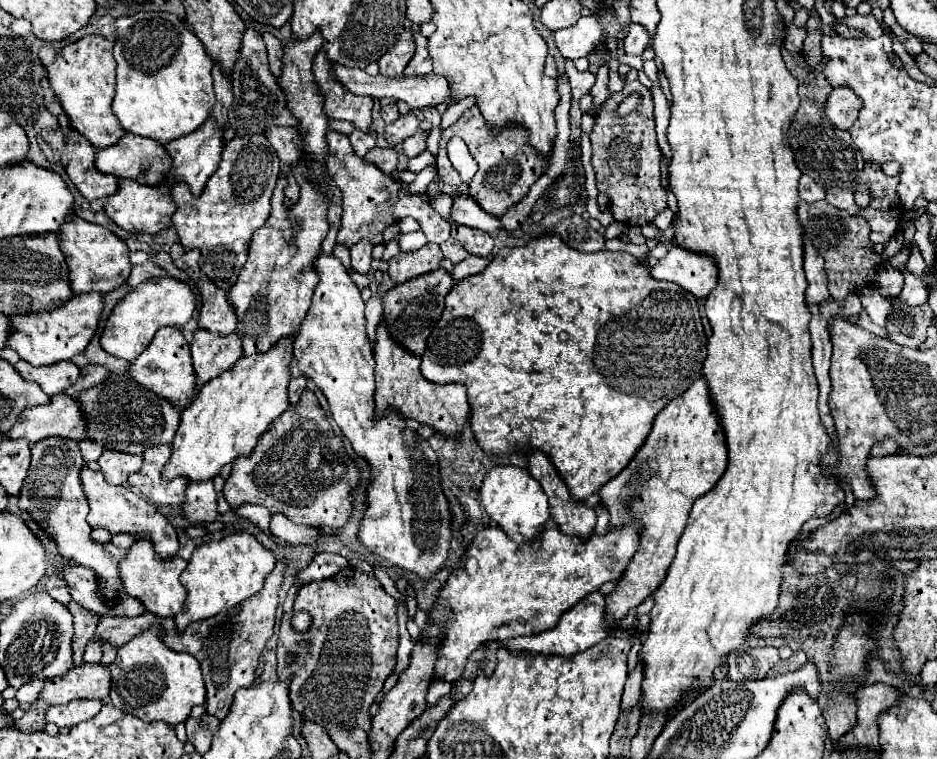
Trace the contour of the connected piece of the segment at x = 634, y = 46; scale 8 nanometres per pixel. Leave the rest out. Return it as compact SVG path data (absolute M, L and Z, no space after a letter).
M631 25L629 35L623 41L625 53L627 55L641 55L647 45L649 45L649 35L645 33L645 29L639 27L639 25Z

